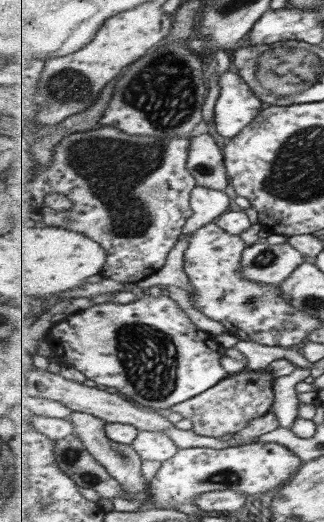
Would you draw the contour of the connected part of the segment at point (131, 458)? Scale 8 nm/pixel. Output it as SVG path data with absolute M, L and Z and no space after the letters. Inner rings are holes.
M74 412L69 417L69 420L75 424L74 433L79 434L79 438L81 438L81 442L85 444L87 450L95 456L97 461L101 462L107 468L107 471L117 479L117 481L121 482L128 496L126 499L135 501L135 497L139 495L139 491L141 491L141 493L143 493L143 491L147 493L149 481L143 476L143 459L132 445L125 446L123 443L119 443L107 437L107 431L105 431L107 421L84 412Z

